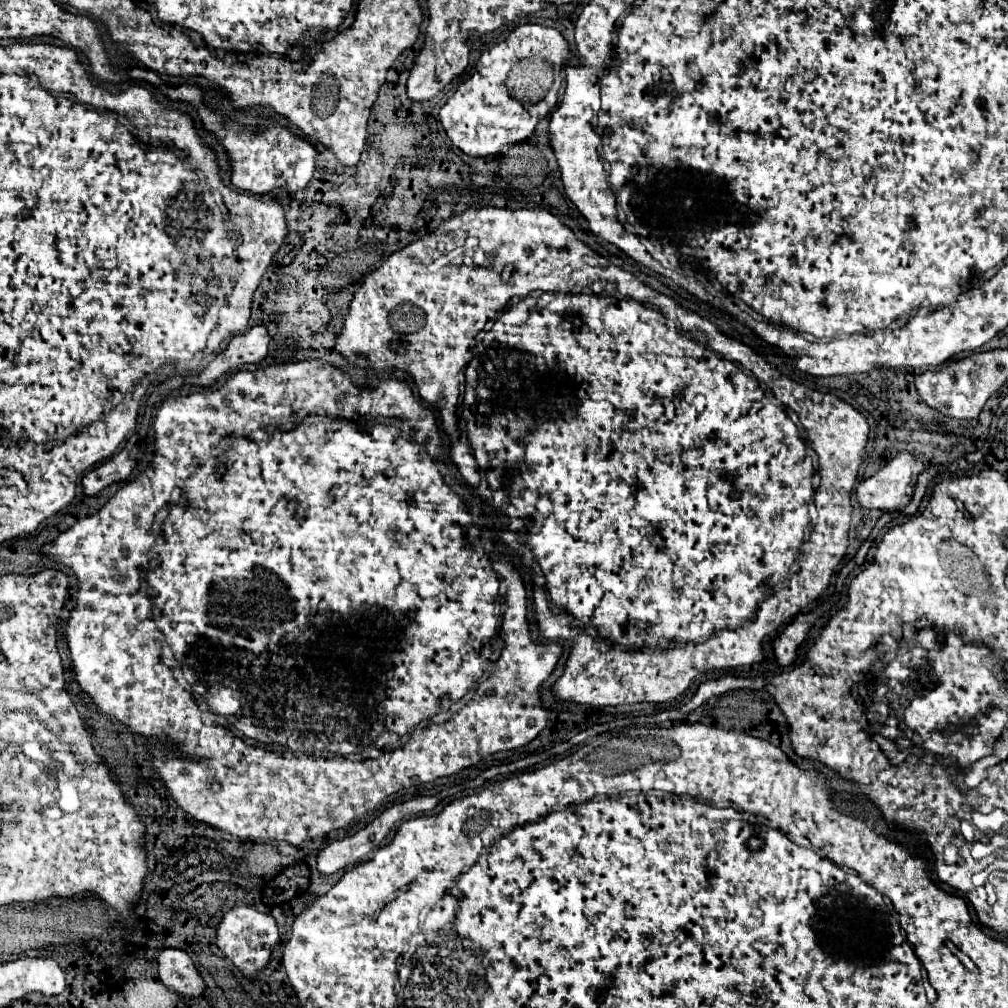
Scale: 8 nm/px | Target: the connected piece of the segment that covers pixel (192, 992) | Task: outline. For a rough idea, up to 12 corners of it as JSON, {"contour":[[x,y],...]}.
{"contour":[[163,949],[159,979],[181,997],[203,997],[207,985],[191,957]]}

